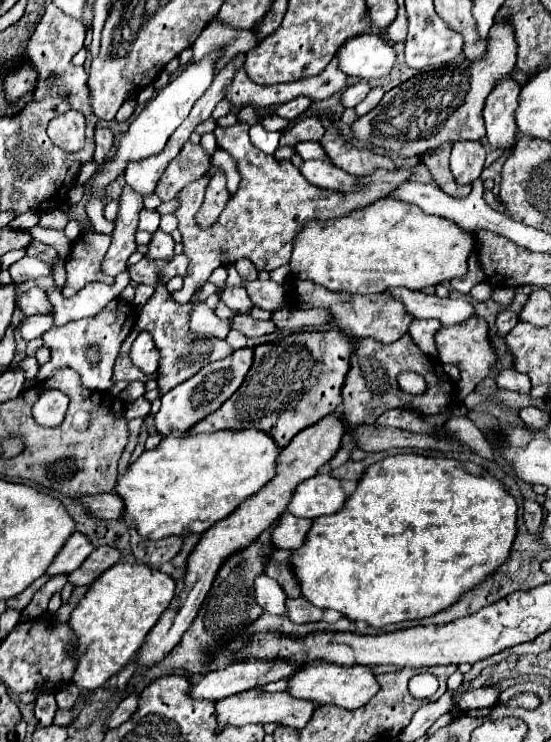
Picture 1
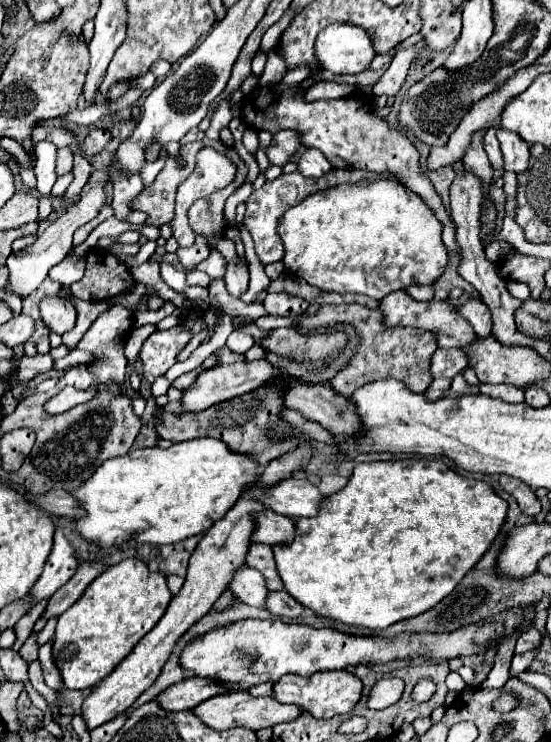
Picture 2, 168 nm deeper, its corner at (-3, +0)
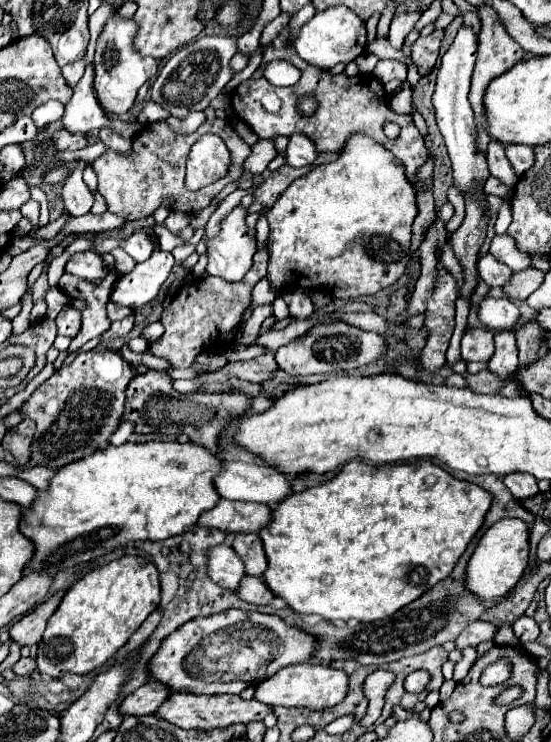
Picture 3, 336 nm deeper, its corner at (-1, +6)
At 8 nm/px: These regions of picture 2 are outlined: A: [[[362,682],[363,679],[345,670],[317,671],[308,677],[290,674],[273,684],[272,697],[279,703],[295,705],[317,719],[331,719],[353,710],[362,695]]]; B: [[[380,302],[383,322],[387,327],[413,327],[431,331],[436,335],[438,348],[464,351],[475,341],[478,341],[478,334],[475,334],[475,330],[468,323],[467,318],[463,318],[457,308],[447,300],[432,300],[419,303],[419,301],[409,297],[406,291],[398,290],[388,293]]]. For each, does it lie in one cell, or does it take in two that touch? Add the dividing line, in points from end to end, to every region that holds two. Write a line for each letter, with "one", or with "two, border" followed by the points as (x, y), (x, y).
A: one
B: one

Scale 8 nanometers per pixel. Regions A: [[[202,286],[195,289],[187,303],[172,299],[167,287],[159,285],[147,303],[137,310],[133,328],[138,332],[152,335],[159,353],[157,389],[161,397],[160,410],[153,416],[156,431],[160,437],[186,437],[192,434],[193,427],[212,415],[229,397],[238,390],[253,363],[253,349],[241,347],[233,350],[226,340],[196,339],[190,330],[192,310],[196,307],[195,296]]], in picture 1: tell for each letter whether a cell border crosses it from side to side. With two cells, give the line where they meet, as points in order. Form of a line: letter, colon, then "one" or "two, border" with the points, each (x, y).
A: two, border (233, 350), (226, 356), (205, 364), (186, 380), (176, 384), (160, 396)

